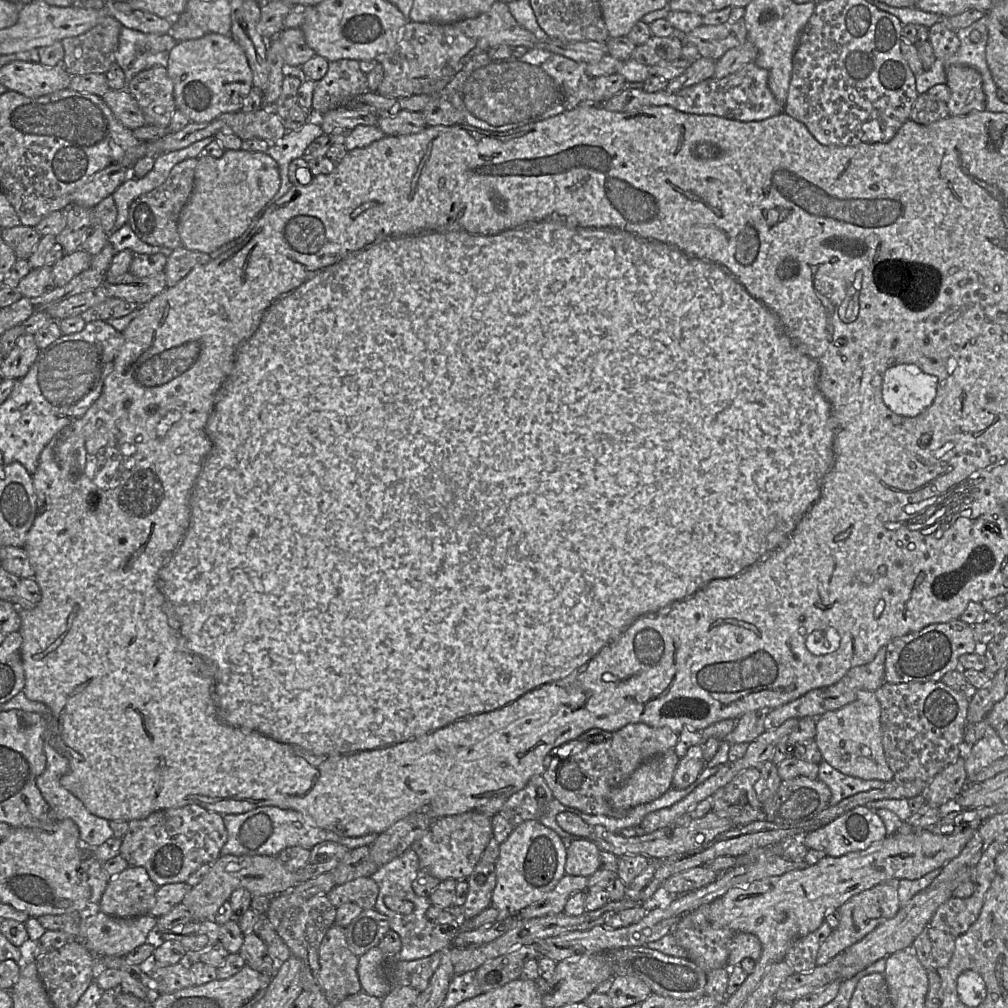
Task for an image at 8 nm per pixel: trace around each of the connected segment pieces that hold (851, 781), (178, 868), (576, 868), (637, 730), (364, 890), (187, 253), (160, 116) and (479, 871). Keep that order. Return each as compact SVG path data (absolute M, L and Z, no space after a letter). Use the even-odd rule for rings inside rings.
M824 759L819 763L818 779L831 791L830 806L860 792L884 788L888 782L881 780L863 780L848 776L833 768Z
M196 804L159 810L145 819L132 820L128 823L128 831L123 837L120 854L130 866L143 867L158 887L170 883L186 882L201 865L212 864L220 857L220 851L228 838L222 815Z
M575 838L567 844L565 873L590 877L601 867L599 846L584 838Z
M644 723L627 724L616 731L593 728L553 749L545 758L546 769L542 776L554 798L563 805L586 814L621 818L628 810L614 809L609 804L610 792L624 784L643 762L674 749L678 736L668 727L651 727Z
M360 877L335 885L327 894L330 903L336 908L351 902L362 910L374 909L377 896L378 885L370 877Z
M185 247L172 250L164 268L167 287L175 286L193 268L208 263L211 257L207 253L193 251Z
M166 67L142 70L127 83L127 90L138 102L146 125L169 126L177 108L174 84Z
M479 861L467 882L468 895L462 906L461 921L473 919L491 905L497 882L495 864Z

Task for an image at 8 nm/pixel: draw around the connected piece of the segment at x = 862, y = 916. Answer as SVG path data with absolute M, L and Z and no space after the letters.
M899 880L880 883L854 895L840 906L840 923L832 931L828 939L821 945L816 959L817 966L828 963L845 949L863 939L877 926L893 918L900 910L898 888Z

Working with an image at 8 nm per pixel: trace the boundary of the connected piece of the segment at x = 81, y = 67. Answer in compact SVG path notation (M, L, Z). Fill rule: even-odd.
M106 16L87 32L63 39L65 70L72 76L105 74L116 62L121 28L118 20Z

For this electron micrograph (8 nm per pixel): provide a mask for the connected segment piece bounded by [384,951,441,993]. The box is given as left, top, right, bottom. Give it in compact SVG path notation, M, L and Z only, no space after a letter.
M441 951L411 961L388 958L384 964L385 975L392 988L410 986L420 993L427 987L430 978L440 964Z

